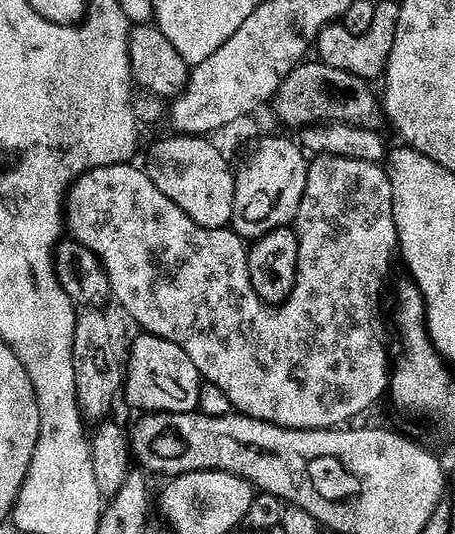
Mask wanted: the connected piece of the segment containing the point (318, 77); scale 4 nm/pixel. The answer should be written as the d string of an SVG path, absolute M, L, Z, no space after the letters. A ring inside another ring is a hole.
M318 60L322 62L303 61L301 64L295 65L292 76L288 76L286 82L286 90L283 91L282 98L276 104L276 112L278 113L277 121L283 122L286 126L296 126L303 128L308 126L317 126L321 123L346 122L353 124L366 124L366 121L379 109L380 102L374 94L369 90L371 88L365 78L358 78L356 75L349 74L346 71L340 71L336 65L326 60Z

